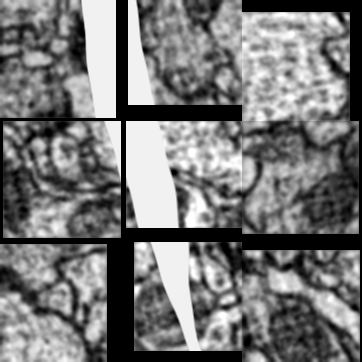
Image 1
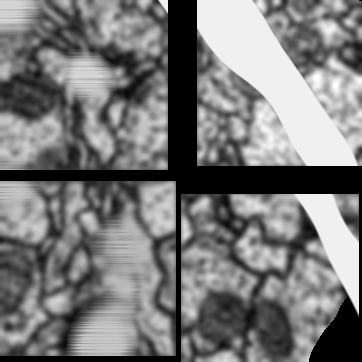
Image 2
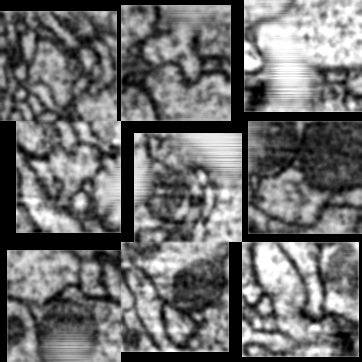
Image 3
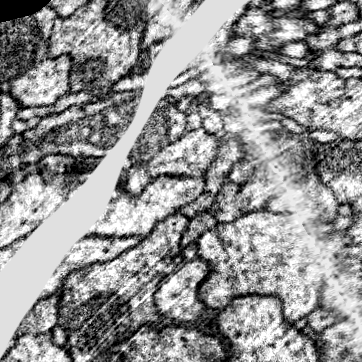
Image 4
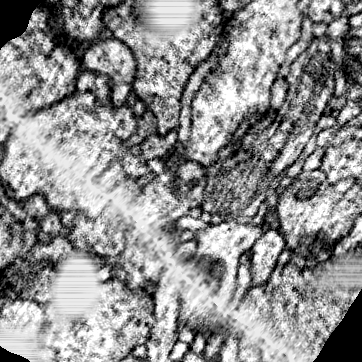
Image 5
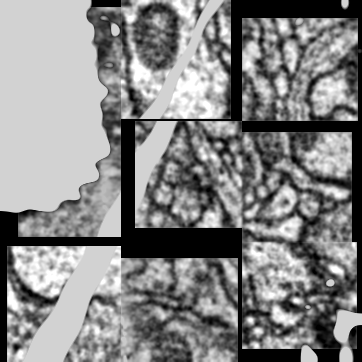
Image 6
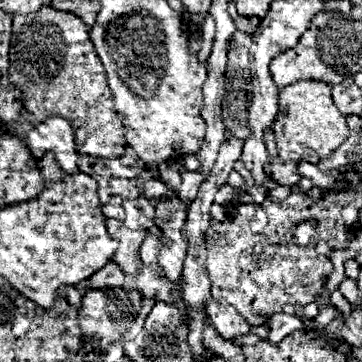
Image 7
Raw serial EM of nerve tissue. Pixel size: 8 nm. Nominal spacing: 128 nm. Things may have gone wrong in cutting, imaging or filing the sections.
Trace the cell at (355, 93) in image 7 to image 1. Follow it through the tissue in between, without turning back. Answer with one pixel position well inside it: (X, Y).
(60, 298)

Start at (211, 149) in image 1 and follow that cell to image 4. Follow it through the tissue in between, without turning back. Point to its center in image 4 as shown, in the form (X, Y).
(32, 202)

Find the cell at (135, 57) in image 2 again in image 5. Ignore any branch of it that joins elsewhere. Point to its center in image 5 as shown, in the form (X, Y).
(191, 361)

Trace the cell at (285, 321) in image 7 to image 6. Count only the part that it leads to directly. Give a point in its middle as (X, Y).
(279, 315)

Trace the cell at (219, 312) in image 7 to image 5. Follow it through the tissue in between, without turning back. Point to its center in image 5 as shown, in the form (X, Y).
(169, 197)

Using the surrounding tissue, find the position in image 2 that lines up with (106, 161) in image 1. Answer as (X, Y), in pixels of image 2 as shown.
(113, 126)

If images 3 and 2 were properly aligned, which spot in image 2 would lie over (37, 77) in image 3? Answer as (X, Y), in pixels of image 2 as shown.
(123, 14)

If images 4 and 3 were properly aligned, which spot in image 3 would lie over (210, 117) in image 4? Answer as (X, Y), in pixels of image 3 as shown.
(342, 338)

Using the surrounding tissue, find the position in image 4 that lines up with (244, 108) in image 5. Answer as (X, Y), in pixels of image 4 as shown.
(67, 184)

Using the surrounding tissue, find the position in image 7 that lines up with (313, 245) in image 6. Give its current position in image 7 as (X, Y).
(286, 251)

